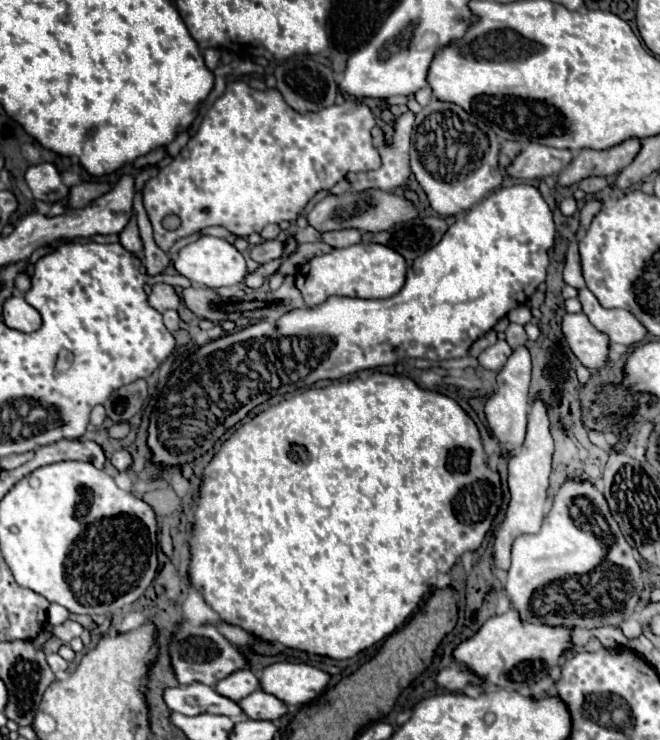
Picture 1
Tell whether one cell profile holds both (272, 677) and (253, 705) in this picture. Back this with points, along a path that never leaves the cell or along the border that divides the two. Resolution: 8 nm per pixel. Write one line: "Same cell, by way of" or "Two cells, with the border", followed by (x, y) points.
Two cells, with the border (261, 688), (273, 694), (276, 698), (283, 700), (291, 709)

